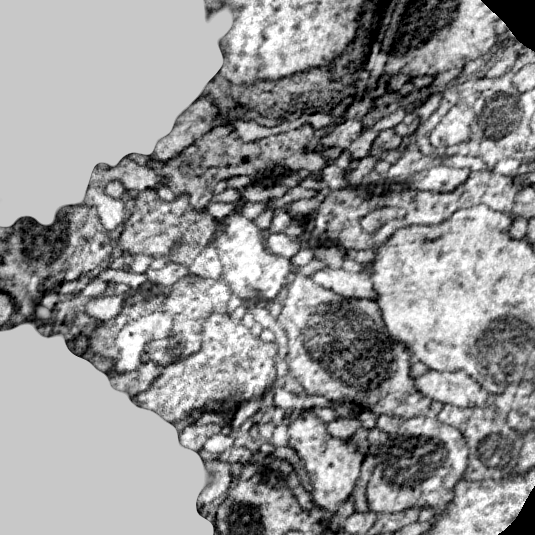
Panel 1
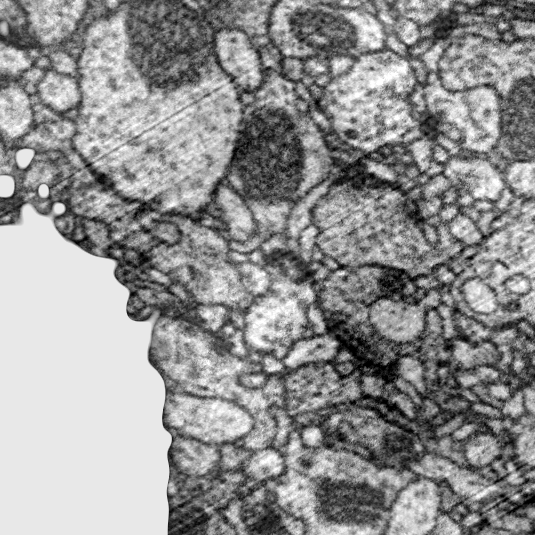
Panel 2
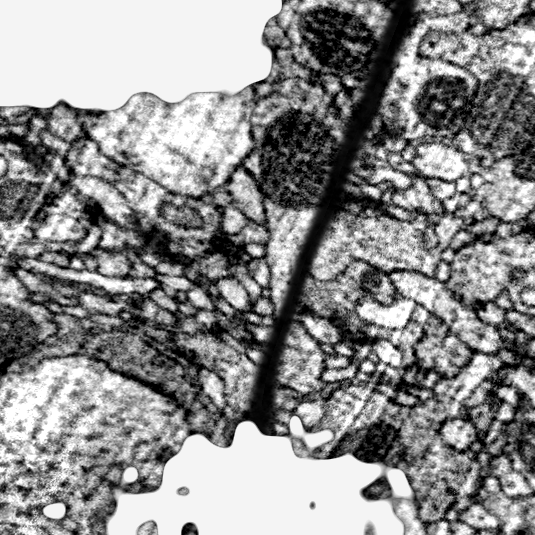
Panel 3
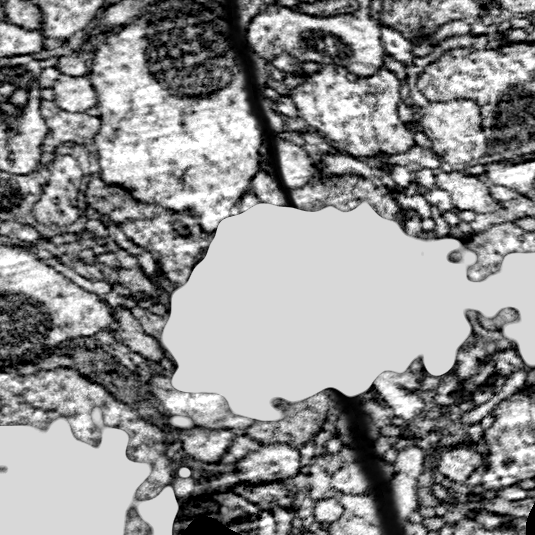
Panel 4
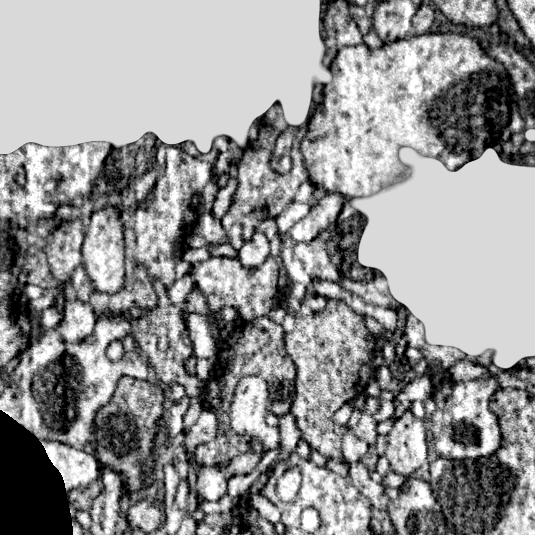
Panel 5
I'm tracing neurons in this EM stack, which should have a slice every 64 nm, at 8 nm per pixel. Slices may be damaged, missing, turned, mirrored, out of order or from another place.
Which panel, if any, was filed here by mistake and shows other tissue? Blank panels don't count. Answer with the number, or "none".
none

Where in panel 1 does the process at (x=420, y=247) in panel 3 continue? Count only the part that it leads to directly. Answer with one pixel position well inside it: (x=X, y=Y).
(x=232, y=365)

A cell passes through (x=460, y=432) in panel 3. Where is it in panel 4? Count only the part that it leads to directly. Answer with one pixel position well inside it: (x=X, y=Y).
(x=458, y=463)

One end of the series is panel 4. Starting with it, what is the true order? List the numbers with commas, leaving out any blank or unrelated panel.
4, 2, 5, 1, 3

